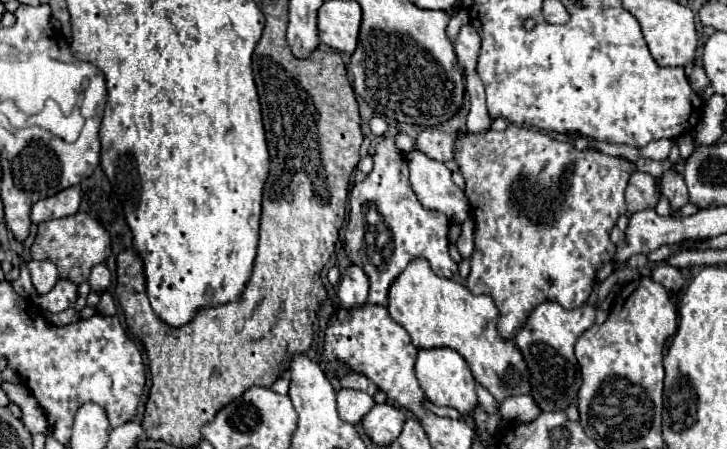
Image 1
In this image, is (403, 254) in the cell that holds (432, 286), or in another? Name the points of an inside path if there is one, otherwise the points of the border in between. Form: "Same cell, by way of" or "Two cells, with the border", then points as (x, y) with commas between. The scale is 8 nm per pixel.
Two cells, with the border (388, 296), (389, 289), (394, 280), (416, 258), (427, 260), (436, 276), (449, 279), (456, 278)

